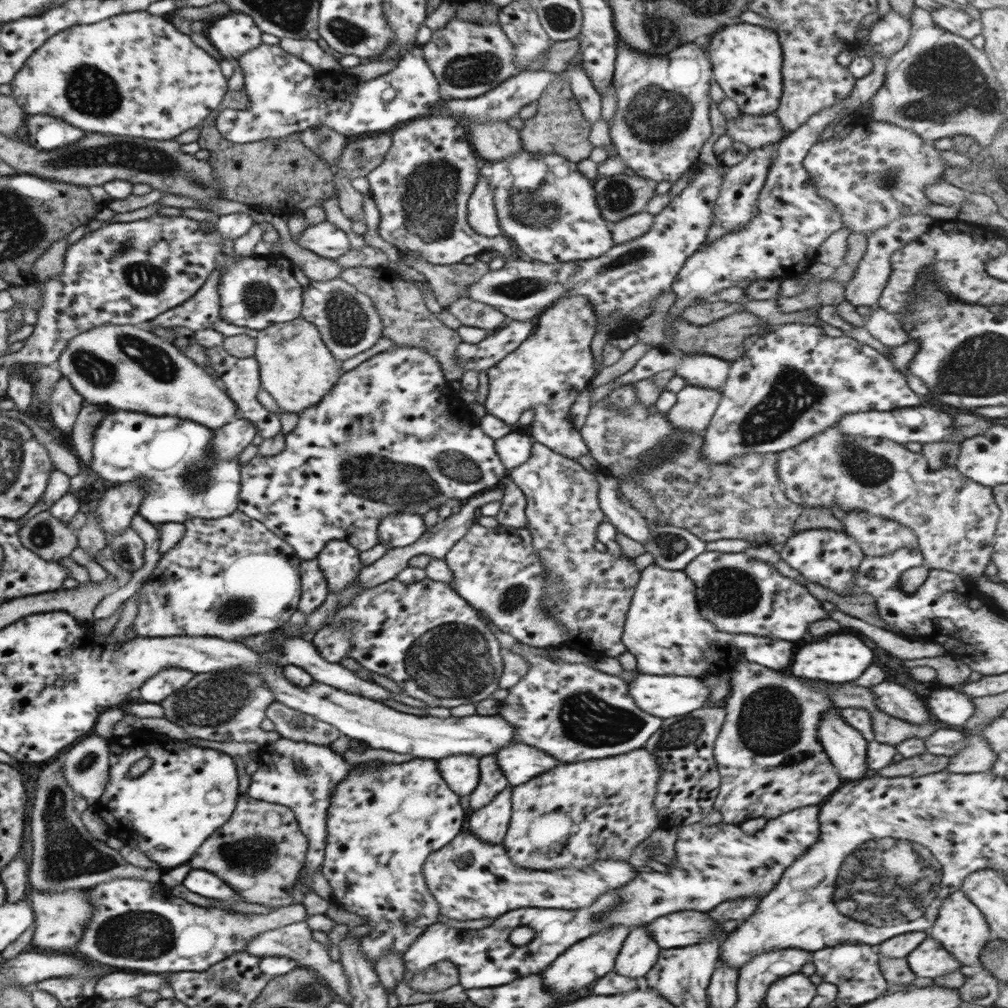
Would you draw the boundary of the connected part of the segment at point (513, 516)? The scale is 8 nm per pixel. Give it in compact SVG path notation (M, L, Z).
M507 479L501 502L502 506L500 511L495 516L500 525L506 525L512 528L522 528L526 526L526 496L512 480Z

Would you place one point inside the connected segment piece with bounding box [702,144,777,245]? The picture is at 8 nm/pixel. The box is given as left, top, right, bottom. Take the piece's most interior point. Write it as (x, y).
(737, 202)

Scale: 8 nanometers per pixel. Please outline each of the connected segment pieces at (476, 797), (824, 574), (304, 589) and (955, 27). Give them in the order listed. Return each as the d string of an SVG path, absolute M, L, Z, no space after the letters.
M495 755L483 756L479 759L479 783L470 794L468 804L473 810L485 807L494 796L509 785L504 773L499 770Z
M808 529L793 533L779 555L808 581L821 584L841 596L850 595L858 567L865 557L861 546L853 538L833 529Z
M317 558L302 560L299 568L301 597L297 610L309 615L317 609L329 595L328 585Z
M940 7L931 11L932 19L938 27L947 32L962 36L968 41L978 35L982 35L981 20L974 20L972 16L957 8Z

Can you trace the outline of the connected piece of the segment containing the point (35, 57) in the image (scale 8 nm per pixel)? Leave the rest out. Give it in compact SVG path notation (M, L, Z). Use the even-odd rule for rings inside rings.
M146 11L122 12L95 24L74 25L35 50L9 82L11 95L25 114L48 114L81 128L86 134L172 140L216 112L227 89L220 61L196 46L165 16Z

